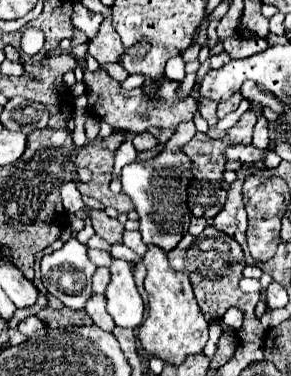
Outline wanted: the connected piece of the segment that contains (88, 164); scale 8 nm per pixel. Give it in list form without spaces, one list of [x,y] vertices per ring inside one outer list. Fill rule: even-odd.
[[[114,130],[106,140],[102,142],[90,142],[84,148],[80,148],[76,166],[84,166],[92,172],[90,182],[82,184],[78,182],[78,190],[84,196],[92,196],[100,200],[104,206],[112,206],[118,210],[118,214],[128,214],[134,210],[132,200],[120,192],[112,194],[108,184],[112,180],[112,166],[114,166],[114,152],[120,148],[120,144],[126,138],[126,130]]]

